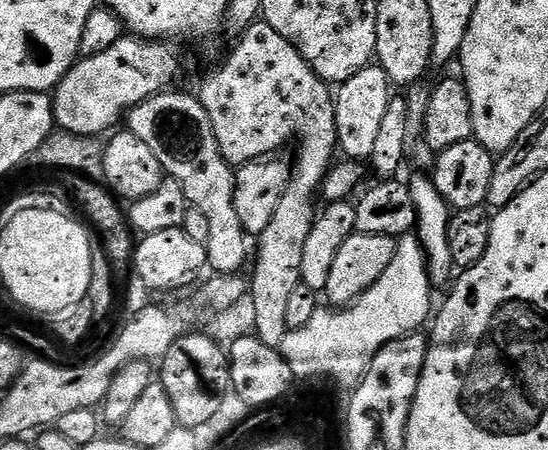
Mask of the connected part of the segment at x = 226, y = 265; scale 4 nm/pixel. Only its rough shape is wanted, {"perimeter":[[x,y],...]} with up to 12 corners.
{"perimeter":[[193,92],[157,93],[128,132],[208,219],[209,268],[237,274],[248,235],[234,169]]}

